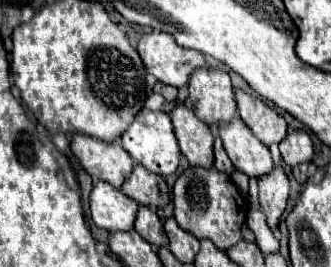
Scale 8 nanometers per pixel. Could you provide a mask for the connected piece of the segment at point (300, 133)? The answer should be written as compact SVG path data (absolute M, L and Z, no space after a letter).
M291 129L287 137L279 143L281 157L287 165L295 167L303 161L311 161L313 157L313 143L305 129Z

